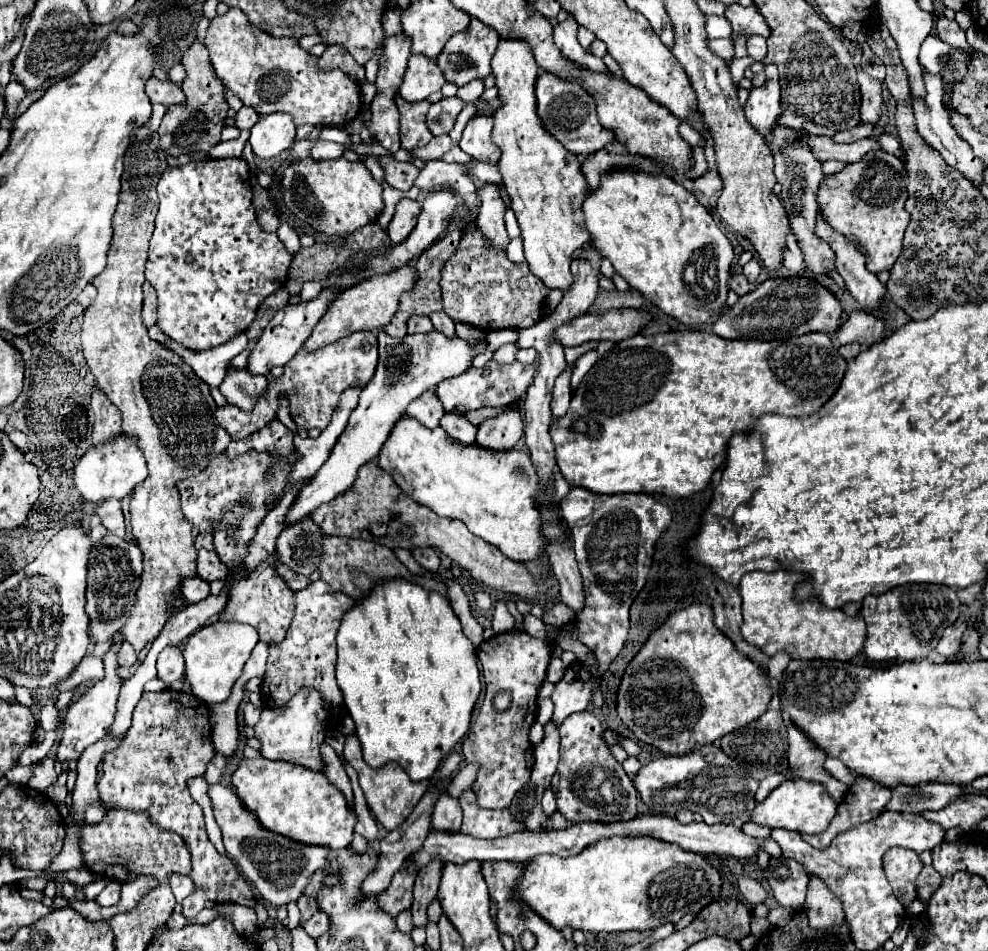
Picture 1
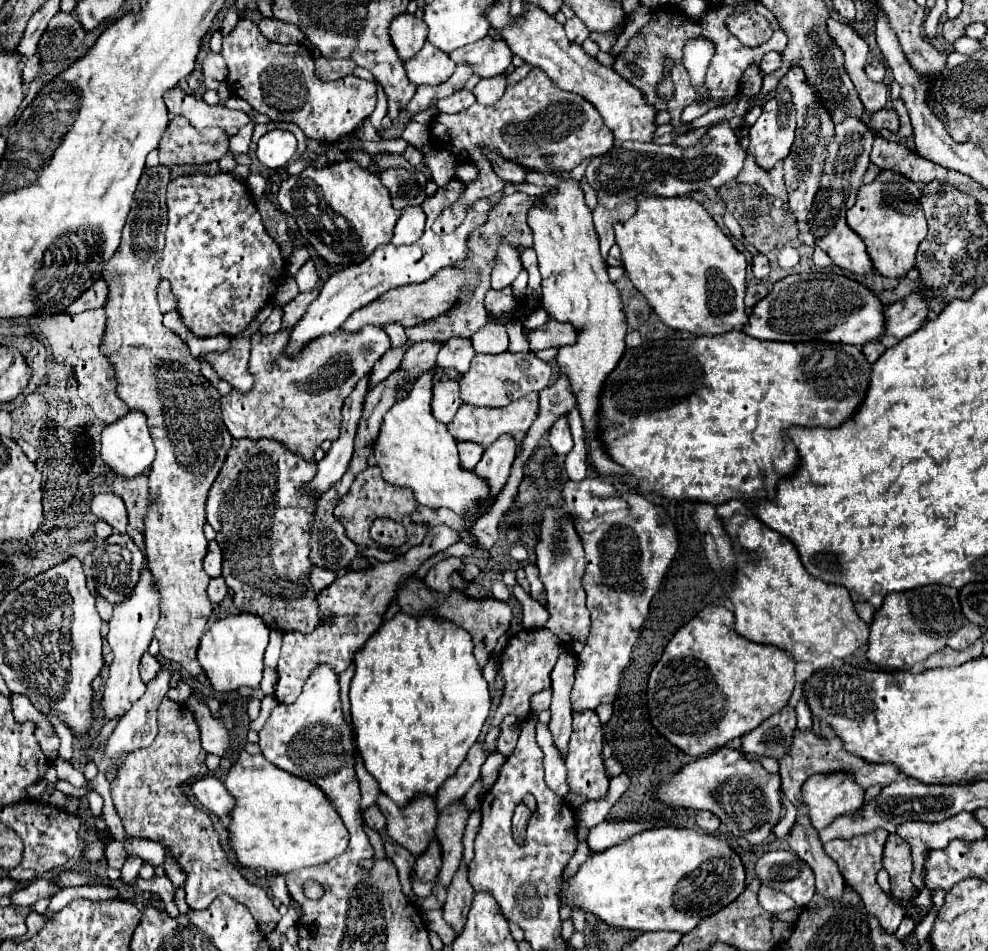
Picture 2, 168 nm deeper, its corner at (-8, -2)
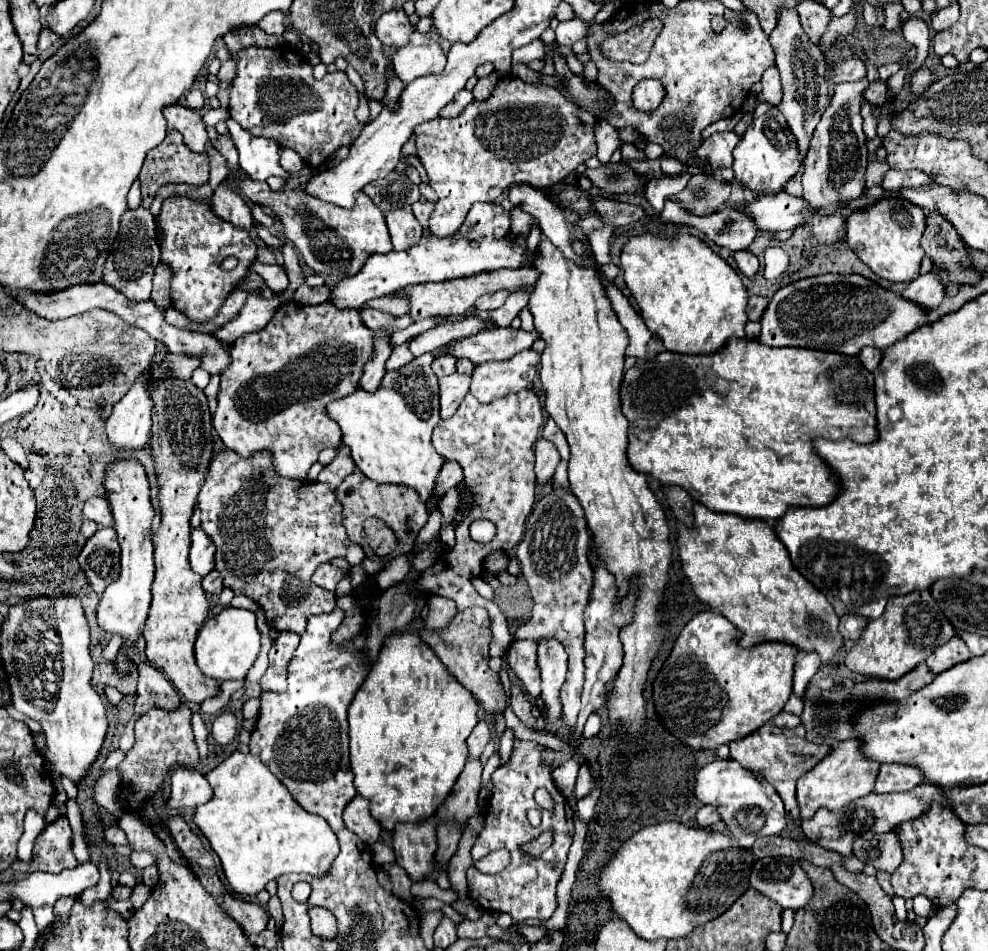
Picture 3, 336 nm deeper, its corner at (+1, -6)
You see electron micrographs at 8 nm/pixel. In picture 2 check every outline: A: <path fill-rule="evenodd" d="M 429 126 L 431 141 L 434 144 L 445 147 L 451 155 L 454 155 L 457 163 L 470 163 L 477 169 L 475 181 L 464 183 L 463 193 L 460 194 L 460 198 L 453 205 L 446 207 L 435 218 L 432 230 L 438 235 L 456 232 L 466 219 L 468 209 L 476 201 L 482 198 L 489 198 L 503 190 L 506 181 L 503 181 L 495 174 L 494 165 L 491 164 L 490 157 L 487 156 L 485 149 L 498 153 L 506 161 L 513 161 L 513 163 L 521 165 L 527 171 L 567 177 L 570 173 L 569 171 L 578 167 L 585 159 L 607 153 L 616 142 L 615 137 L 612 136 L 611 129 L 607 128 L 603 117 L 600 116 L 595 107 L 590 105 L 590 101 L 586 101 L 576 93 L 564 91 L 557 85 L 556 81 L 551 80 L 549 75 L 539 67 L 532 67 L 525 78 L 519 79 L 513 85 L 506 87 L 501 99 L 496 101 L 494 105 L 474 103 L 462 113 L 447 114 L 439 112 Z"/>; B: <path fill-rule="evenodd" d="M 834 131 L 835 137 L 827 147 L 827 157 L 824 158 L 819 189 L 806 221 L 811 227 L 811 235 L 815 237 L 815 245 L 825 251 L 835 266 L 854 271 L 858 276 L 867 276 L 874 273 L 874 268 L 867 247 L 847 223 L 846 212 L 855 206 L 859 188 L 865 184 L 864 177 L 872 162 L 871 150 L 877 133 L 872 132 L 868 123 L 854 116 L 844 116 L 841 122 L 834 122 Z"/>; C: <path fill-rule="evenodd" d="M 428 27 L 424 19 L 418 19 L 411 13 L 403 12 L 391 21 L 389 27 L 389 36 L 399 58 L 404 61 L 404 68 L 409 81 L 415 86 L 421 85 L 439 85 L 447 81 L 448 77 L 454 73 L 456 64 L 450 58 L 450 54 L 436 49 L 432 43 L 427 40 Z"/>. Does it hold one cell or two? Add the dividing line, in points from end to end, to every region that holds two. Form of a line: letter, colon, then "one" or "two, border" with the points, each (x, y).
A: one
B: one
C: two, border (426, 41), (415, 54), (404, 62)

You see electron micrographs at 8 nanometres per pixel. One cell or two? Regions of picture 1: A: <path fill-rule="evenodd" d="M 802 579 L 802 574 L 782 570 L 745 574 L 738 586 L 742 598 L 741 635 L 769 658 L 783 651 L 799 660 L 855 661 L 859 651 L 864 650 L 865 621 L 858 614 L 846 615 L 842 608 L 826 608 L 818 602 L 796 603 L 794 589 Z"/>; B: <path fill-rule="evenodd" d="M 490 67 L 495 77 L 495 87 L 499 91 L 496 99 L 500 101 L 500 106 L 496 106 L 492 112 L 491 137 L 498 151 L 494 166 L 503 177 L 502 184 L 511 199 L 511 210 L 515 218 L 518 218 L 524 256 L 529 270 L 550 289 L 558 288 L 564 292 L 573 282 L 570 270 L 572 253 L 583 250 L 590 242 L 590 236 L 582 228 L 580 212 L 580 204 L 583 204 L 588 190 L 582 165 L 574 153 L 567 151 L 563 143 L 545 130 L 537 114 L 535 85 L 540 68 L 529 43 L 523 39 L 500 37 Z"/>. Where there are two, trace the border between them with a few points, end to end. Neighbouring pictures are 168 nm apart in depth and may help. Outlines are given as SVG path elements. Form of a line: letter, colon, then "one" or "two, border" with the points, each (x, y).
A: one
B: one

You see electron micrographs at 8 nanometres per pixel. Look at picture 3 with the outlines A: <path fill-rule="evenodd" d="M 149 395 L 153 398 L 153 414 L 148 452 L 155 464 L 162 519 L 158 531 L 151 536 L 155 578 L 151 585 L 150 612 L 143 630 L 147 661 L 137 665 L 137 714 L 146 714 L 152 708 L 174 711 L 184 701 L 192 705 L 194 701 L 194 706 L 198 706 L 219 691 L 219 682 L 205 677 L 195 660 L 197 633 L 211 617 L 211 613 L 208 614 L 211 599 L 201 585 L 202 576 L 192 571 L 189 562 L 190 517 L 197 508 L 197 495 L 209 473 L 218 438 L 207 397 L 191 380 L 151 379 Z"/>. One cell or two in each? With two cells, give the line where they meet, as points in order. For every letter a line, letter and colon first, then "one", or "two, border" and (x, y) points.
A: two, border (147, 661), (163, 672), (184, 700)

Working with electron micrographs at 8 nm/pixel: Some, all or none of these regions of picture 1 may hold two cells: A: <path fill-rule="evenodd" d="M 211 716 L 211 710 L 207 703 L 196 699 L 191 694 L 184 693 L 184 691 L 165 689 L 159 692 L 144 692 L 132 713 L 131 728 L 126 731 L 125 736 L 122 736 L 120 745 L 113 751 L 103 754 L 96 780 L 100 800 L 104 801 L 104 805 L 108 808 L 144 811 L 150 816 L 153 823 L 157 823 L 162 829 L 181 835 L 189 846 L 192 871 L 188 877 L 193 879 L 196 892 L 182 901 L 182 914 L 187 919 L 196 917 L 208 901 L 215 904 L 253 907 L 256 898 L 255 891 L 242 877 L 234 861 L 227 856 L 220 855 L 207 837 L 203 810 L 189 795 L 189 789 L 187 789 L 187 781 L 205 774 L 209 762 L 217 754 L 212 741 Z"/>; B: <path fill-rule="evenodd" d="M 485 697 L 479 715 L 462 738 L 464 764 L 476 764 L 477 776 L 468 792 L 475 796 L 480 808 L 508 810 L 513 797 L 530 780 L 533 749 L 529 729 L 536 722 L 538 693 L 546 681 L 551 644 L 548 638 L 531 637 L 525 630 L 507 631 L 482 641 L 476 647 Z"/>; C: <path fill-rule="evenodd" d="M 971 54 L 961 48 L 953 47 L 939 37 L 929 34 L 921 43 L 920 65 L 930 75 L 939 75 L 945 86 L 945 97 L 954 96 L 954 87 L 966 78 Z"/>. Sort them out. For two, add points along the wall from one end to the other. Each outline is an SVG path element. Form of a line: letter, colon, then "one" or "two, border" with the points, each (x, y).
A: one
B: one
C: one

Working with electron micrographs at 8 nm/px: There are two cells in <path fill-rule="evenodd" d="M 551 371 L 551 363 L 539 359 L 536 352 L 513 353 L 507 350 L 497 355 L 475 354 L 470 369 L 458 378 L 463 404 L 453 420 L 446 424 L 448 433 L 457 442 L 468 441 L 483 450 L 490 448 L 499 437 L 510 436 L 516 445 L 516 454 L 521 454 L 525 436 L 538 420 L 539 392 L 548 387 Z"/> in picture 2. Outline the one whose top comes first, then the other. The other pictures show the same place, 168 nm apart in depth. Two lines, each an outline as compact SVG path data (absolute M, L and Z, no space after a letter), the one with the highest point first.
M507 350L497 355L477 353L471 361L470 369L458 378L461 400L482 407L504 407L529 393L541 392L548 387L551 371L551 363L539 359L536 352L513 353Z
M533 392L499 408L482 407L463 402L453 420L446 424L446 429L455 441L468 441L470 444L479 445L483 450L490 448L491 444L494 444L499 437L510 436L516 445L516 454L518 455L523 451L527 432L530 432L530 428L538 420L539 400L539 392Z

